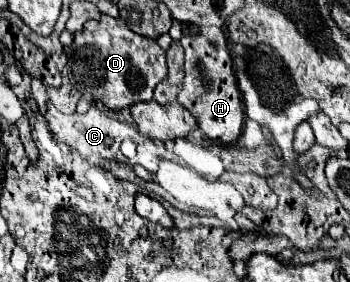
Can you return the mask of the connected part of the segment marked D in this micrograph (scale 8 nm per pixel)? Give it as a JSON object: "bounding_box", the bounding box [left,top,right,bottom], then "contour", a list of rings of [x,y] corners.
{"bounding_box":[67,16,167,110],"contour":[[[101,16],[99,20],[89,20],[81,32],[75,34],[73,44],[67,52],[67,78],[71,84],[85,96],[97,102],[103,102],[109,110],[123,110],[137,102],[149,102],[153,98],[153,88],[167,76],[165,64],[165,50],[159,48],[157,40],[149,40],[145,36],[135,34],[123,18]]]}

